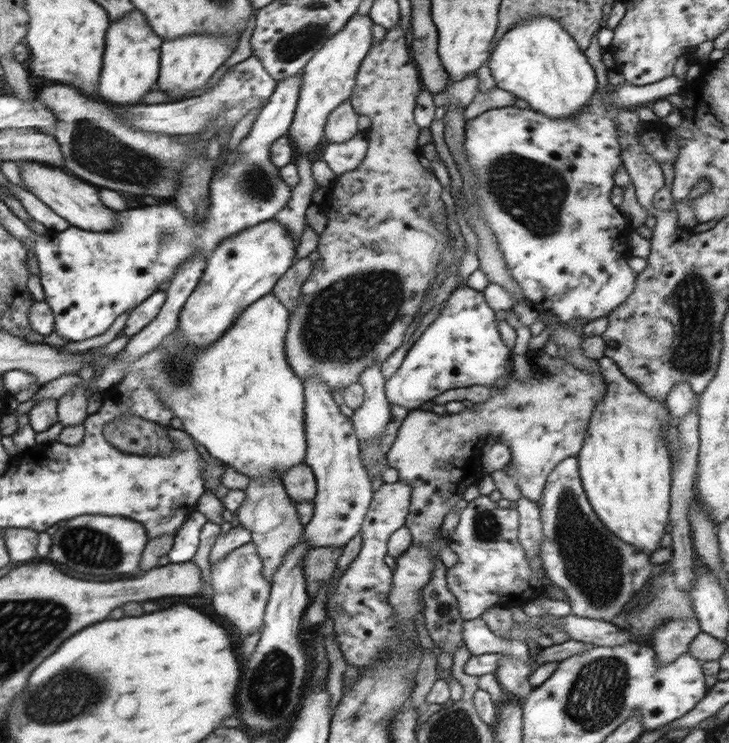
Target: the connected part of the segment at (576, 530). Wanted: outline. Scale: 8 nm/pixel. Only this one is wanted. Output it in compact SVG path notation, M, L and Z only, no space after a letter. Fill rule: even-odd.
M568 457L558 463L548 475L542 498L538 502L540 519L542 519L542 565L550 580L566 592L571 605L571 614L582 618L612 622L618 614L626 612L635 603L634 592L648 586L652 575L660 569L650 563L648 552L626 544L616 534L612 534L587 499L579 475L577 457Z

